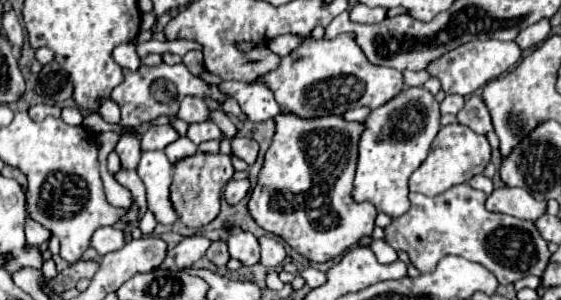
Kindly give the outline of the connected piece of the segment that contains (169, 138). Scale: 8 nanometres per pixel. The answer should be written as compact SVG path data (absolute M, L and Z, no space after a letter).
M153 125L141 141L141 149L165 149L169 143L173 143L179 137L179 133L173 129L173 125Z

